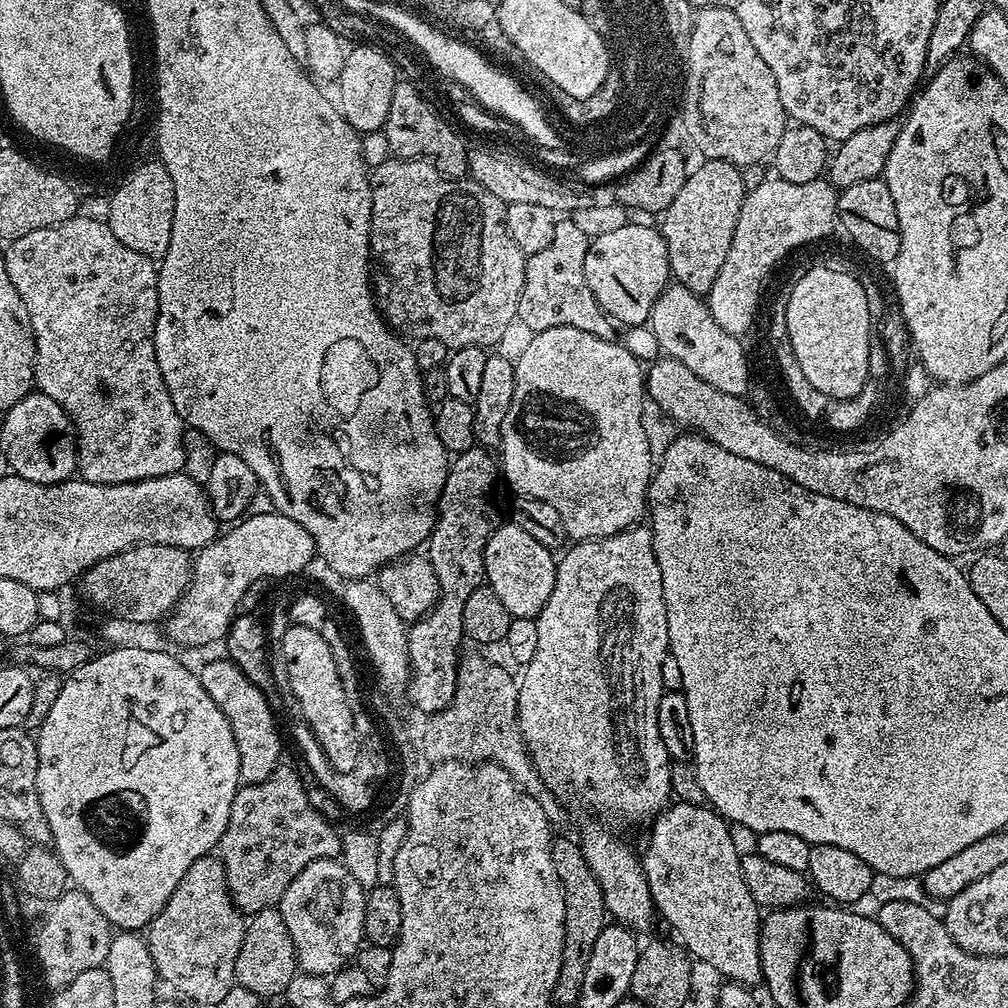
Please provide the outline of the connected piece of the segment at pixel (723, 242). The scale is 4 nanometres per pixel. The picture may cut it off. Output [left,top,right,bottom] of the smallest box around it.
[658,160,745,297]

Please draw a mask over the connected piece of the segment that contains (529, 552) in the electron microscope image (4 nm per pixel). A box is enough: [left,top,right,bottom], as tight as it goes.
[484,522,557,618]

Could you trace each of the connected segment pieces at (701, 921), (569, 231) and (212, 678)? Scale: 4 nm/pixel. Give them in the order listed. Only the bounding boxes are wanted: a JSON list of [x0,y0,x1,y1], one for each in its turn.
[[642,802,762,986],[516,218,616,340],[198,658,281,784]]

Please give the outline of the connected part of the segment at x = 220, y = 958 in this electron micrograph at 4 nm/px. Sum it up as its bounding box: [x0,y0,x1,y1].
[146,854,245,1006]

